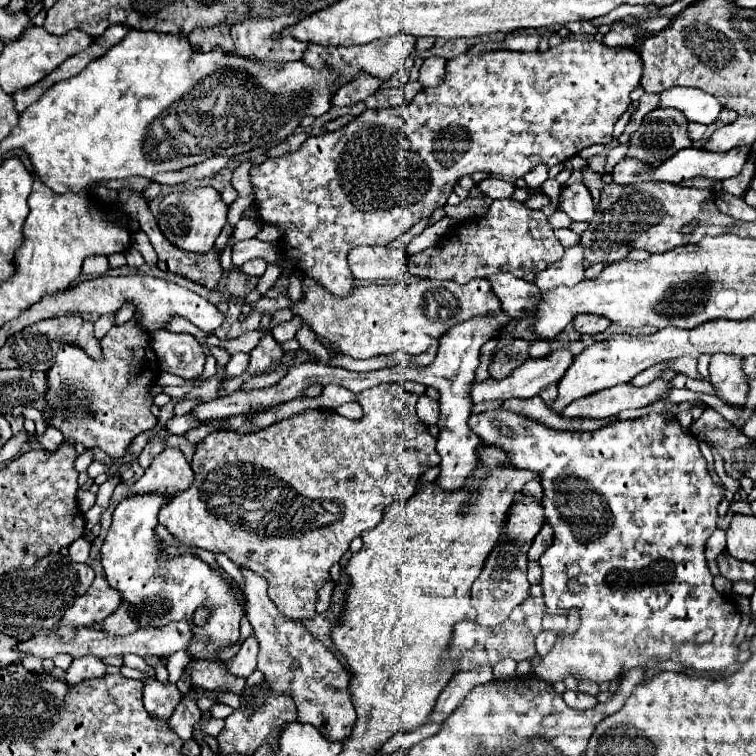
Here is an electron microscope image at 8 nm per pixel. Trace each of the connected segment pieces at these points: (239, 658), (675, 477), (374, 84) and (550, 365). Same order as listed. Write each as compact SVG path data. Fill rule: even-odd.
M251 634L243 644L241 650L229 660L229 670L235 676L249 676L257 668L257 654L259 654L259 640Z
M487 410L483 414L471 416L469 418L469 428L473 428L473 432L487 444L495 444L499 448L503 448L509 454L509 460L517 466L517 468L527 468L527 470L537 470L541 472L541 486L545 492L543 498L543 508L545 508L545 516L547 522L553 526L555 530L555 538L551 548L539 558L539 564L543 568L543 598L545 598L545 606L549 612L565 612L569 608L579 608L581 612L581 624L579 630L575 634L567 634L561 636L557 646L551 648L551 652L547 652L545 656L541 656L541 662L531 670L531 674L539 680L545 680L549 684L555 684L559 680L563 680L565 676L575 676L579 678L587 678L593 680L597 684L601 682L611 682L619 676L623 676L627 670L631 668L645 668L649 660L659 658L659 660L673 660L679 662L687 668L695 668L701 672L711 672L711 670L725 670L735 662L737 656L737 648L733 646L733 638L739 630L741 624L741 612L735 604L731 604L723 594L719 594L713 586L713 574L709 572L707 566L707 558L705 558L705 544L707 538L713 534L715 530L715 522L719 518L717 514L717 504L723 498L723 490L717 488L711 480L711 476L707 474L707 462L699 450L699 442L685 434L679 426L677 420L669 420L663 414L647 414L635 420L621 420L615 422L611 426L599 428L595 432L559 432L559 430L551 430L539 422L533 422L525 416L507 412L507 410ZM711 628L715 632L713 640L707 644L695 644L693 638L697 632Z
M361 72L361 74L357 74L349 84L345 84L345 86L341 86L341 88L337 90L337 94L335 94L333 100L331 100L331 106L333 106L333 108L343 108L343 106L351 106L351 104L363 102L369 94L377 92L381 84L383 84L381 80L373 78L371 74Z
M557 348L551 350L547 356L543 358L527 358L521 366L517 366L509 376L505 376L503 380L495 380L495 378L487 378L483 382L473 382L471 386L471 400L473 404L481 404L487 400L499 400L505 402L509 398L533 398L539 396L539 392L551 384L559 384L561 378L565 376L567 368L571 366L573 354L569 352L569 348Z

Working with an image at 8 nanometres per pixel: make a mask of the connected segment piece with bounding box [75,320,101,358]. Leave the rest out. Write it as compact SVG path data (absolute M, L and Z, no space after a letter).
M89 320L83 322L75 344L81 346L91 358L101 358L101 346L99 346L99 340L95 340L95 334L93 334L93 322L89 322Z

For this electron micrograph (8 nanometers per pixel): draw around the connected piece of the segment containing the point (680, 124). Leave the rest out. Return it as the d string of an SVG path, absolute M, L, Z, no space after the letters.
M659 108L643 118L643 124L629 140L627 156L647 164L661 164L679 148L691 144L687 136L687 118L673 108Z

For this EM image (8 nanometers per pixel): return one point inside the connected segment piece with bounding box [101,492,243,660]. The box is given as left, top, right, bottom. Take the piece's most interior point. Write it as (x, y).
(161, 588)

